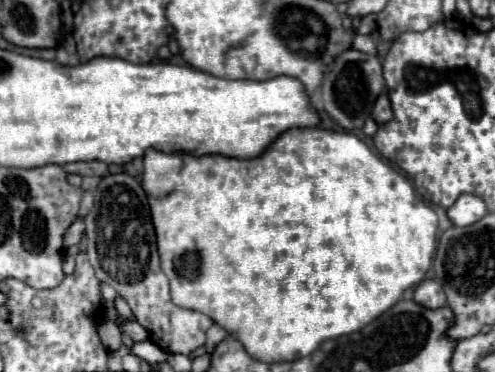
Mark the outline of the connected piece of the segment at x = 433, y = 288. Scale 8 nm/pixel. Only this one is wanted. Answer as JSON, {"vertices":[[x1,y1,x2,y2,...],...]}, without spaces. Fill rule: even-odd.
{"vertices":[[430,279,430,281,422,281,416,289,414,289,414,301,426,309,440,309,444,307,444,293,440,291,440,285]]}

